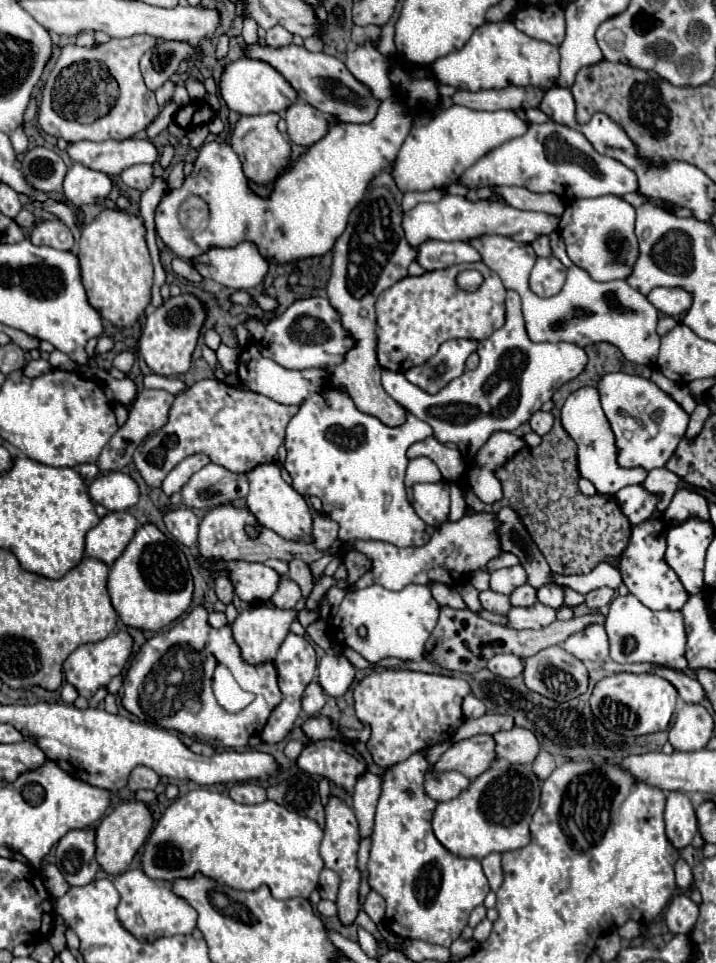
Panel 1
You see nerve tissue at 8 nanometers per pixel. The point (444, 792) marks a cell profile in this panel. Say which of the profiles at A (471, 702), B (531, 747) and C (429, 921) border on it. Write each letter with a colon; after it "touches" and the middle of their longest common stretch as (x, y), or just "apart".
A: apart
B: apart
C: touches (425, 789)

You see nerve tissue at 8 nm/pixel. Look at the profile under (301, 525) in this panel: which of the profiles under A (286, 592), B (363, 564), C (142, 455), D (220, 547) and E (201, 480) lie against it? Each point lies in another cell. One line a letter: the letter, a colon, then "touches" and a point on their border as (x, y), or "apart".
A: apart
B: apart
C: touches (262, 464)
D: touches (271, 529)
E: touches (248, 486)

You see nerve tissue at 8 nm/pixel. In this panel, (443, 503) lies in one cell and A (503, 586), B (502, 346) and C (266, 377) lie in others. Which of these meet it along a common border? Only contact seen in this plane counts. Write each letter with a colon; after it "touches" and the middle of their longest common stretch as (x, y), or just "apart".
A: apart
B: apart
C: touches (421, 518)

